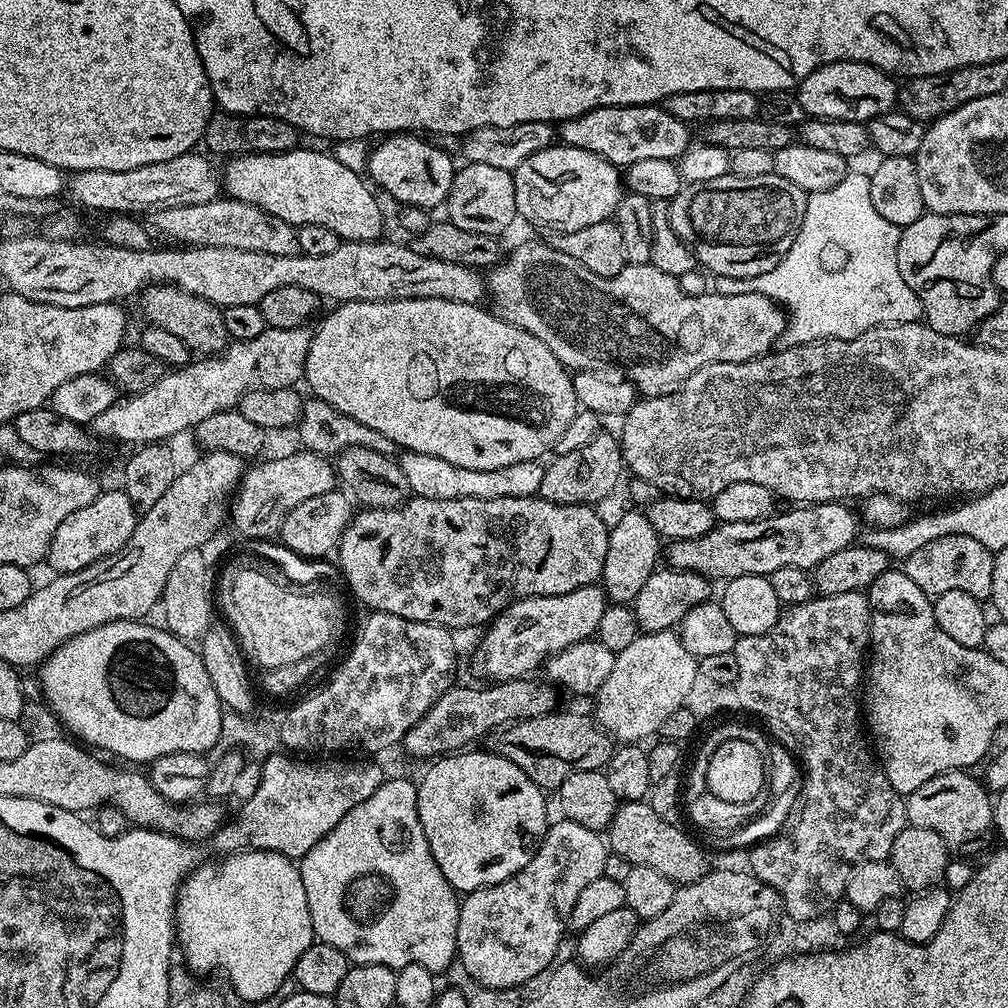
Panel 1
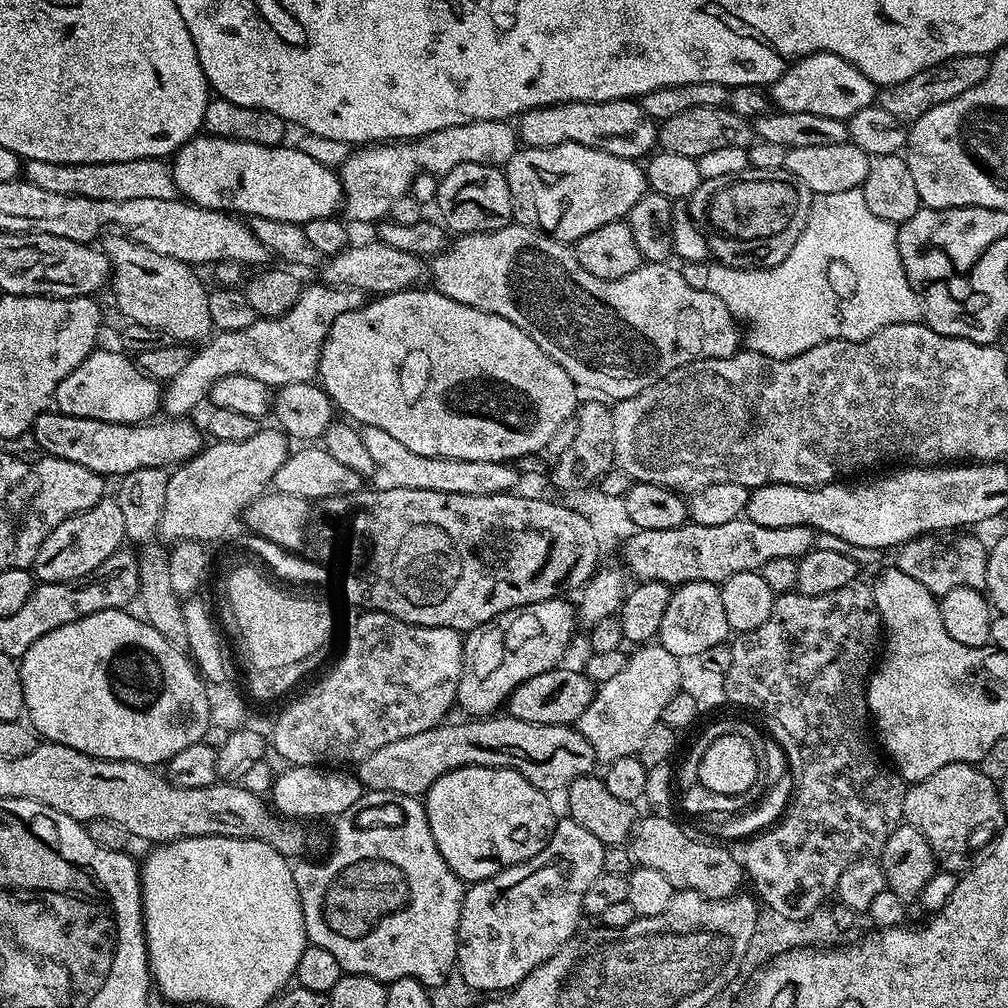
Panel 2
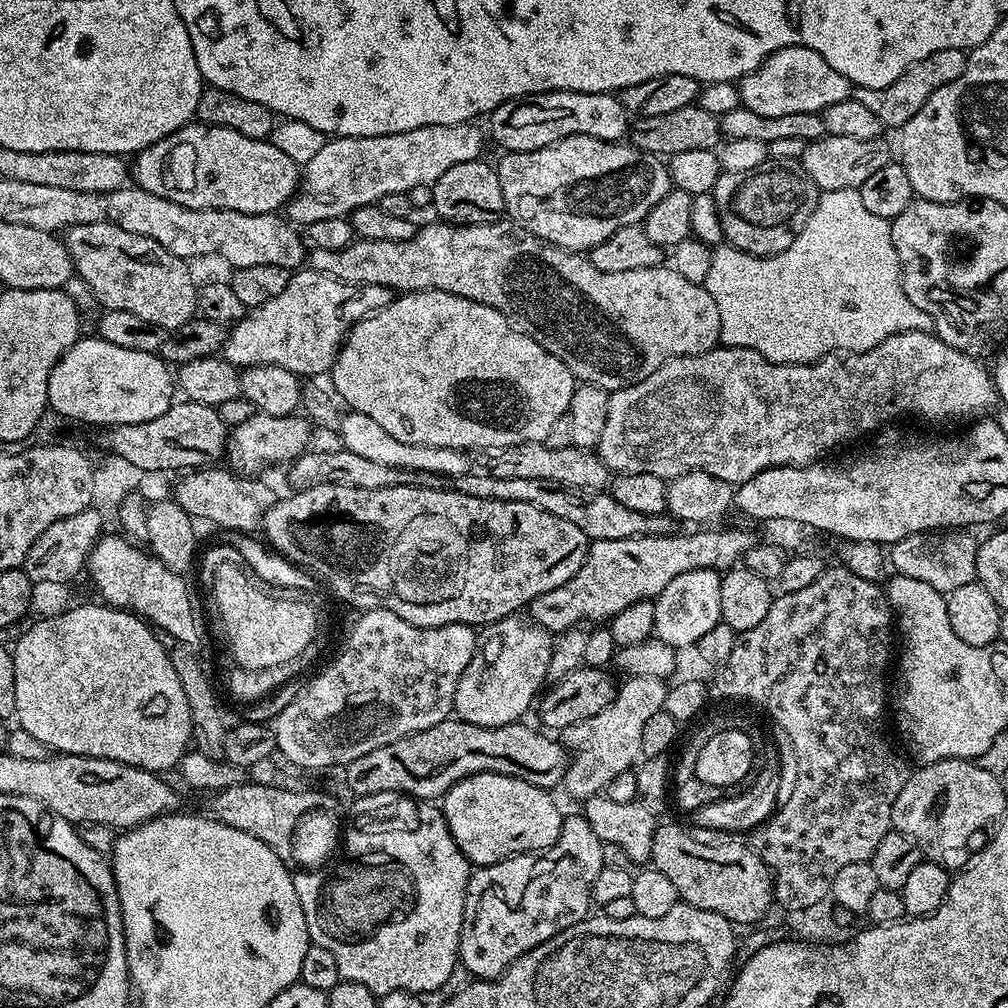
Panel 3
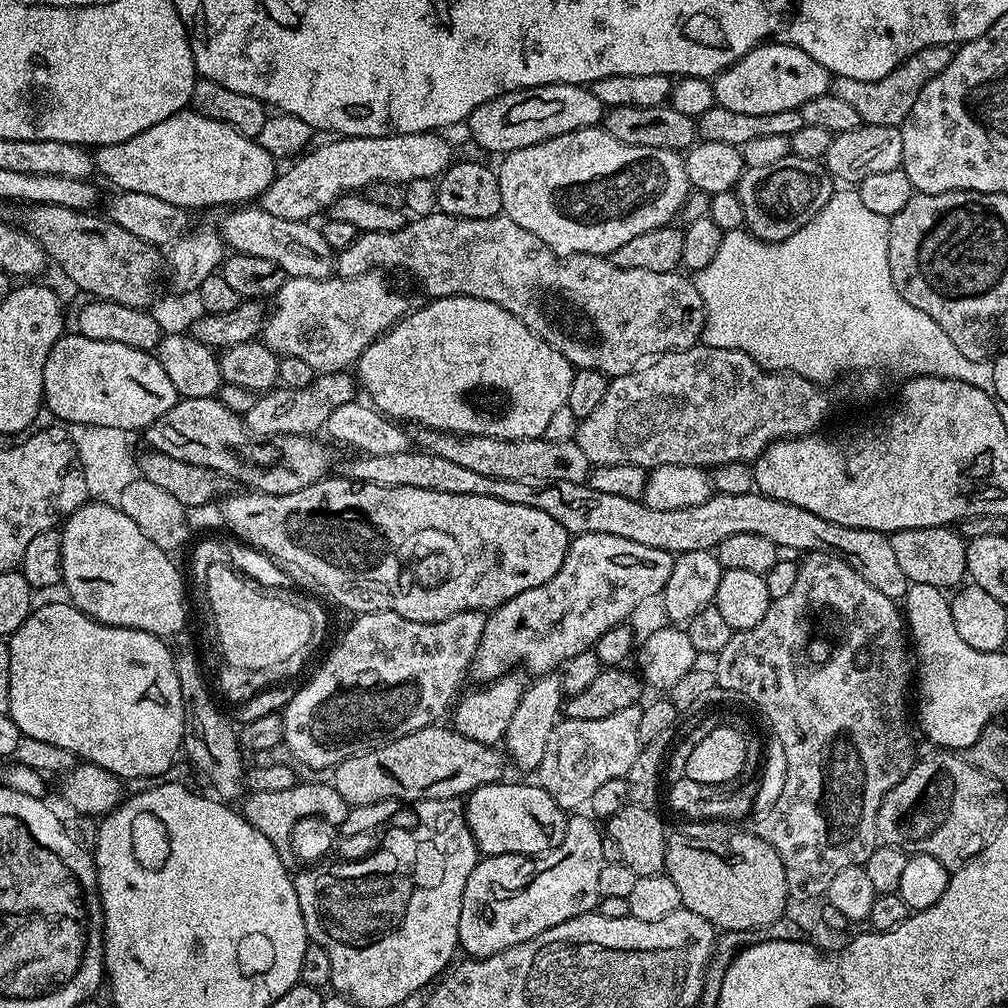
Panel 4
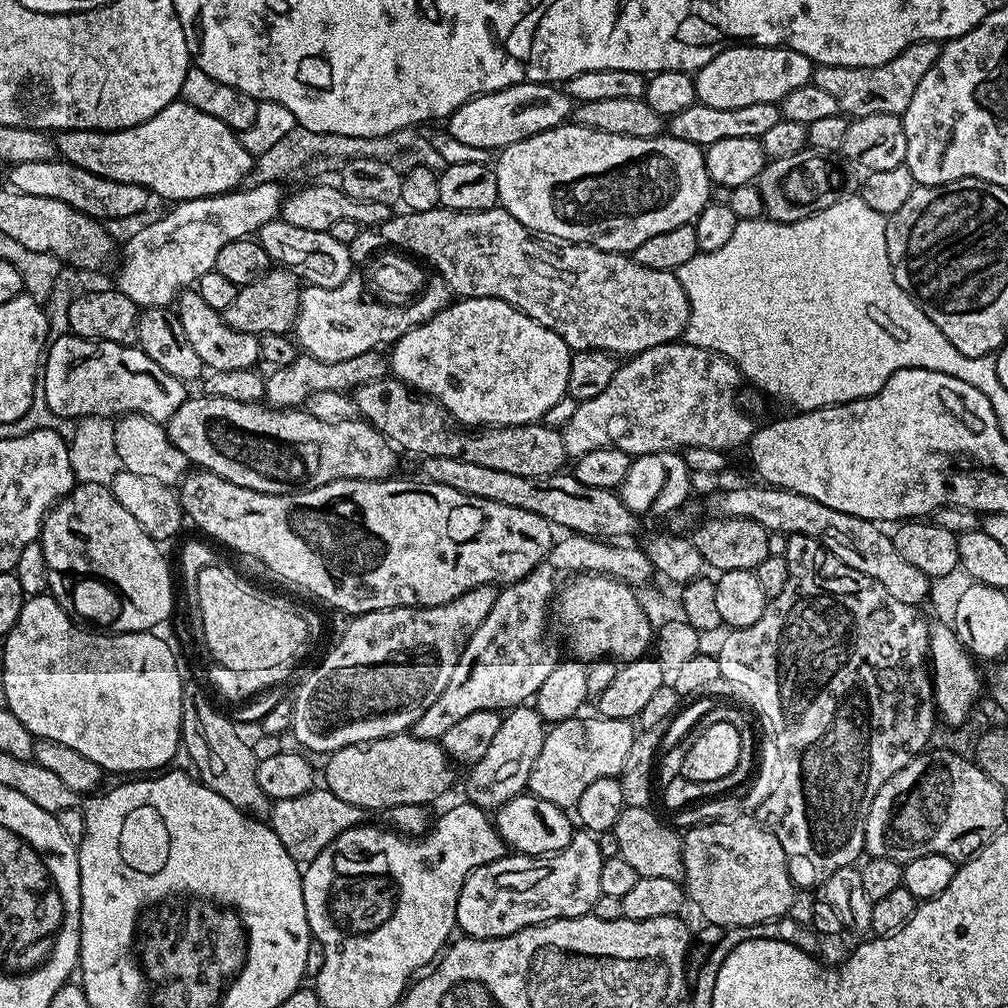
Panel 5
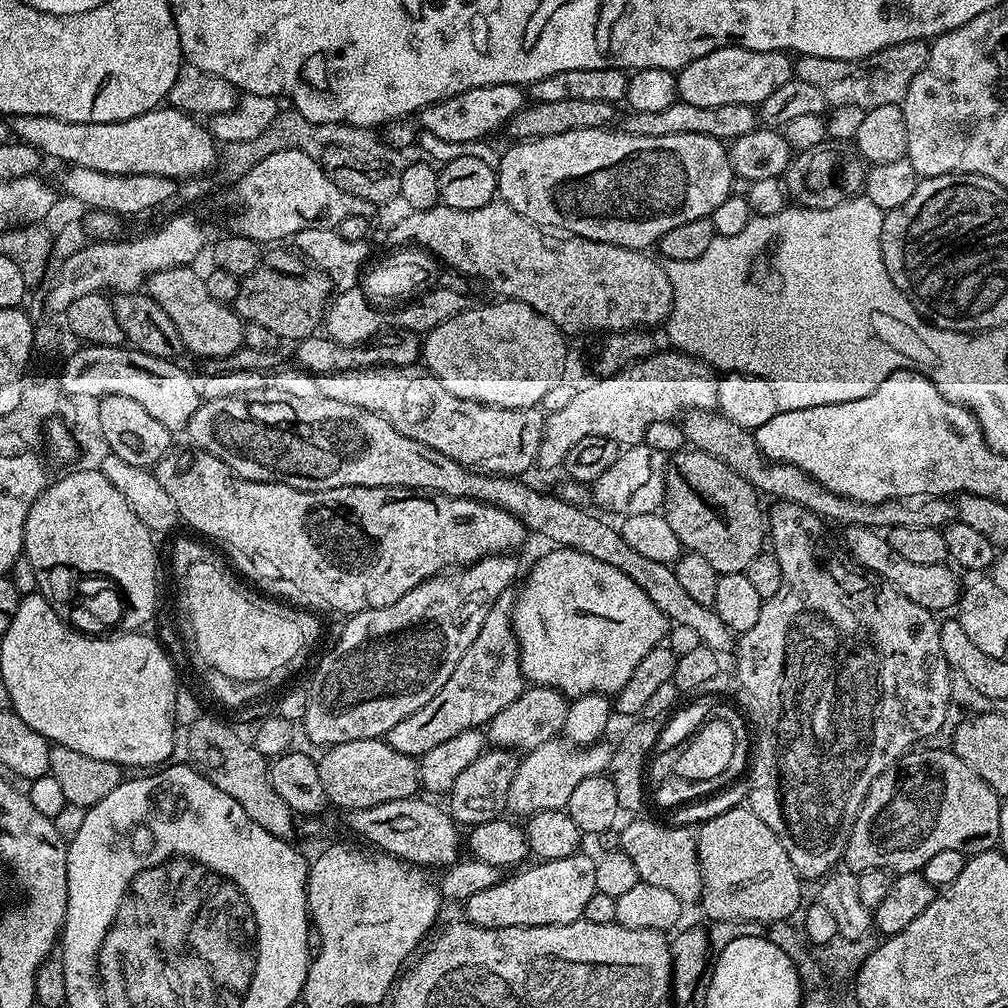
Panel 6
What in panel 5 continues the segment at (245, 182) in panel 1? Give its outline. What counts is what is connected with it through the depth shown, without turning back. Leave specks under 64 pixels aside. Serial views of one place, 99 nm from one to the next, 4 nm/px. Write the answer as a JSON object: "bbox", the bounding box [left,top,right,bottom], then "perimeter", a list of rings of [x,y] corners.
{"bbox":[55,98,254,202],"perimeter":[[[179,98],[170,106],[158,110],[154,118],[146,118],[146,122],[133,128],[123,128],[117,132],[98,132],[90,128],[70,130],[59,133],[55,142],[57,153],[74,166],[82,166],[82,170],[90,170],[90,174],[98,174],[114,182],[142,186],[153,197],[161,196],[167,202],[235,192],[245,183],[254,163],[254,156],[243,146],[239,135],[226,126],[226,122],[218,122],[218,118],[202,114],[202,110],[194,110],[194,106]]]}

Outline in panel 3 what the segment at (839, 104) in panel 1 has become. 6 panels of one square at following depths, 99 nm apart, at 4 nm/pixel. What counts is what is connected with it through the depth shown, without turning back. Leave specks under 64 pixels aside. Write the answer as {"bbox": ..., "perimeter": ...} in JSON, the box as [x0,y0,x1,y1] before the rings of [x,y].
{"bbox":[738,44,852,118],"perimeter":[[[801,44],[778,50],[770,54],[750,74],[746,74],[738,82],[740,103],[746,110],[754,110],[754,114],[762,114],[762,118],[782,118],[782,114],[823,114],[834,102],[849,99],[852,85],[844,75],[838,74],[822,54]]]}

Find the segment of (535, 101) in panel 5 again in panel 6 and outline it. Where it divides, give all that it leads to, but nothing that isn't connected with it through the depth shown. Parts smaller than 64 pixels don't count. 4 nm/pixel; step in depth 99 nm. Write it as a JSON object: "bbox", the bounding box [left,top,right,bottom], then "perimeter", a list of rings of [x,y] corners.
{"bbox":[418,84,526,142],"perimeter":[[[518,84],[478,86],[457,96],[439,100],[418,113],[420,128],[445,142],[474,142],[491,137],[491,132],[503,129],[526,106],[526,92]]]}

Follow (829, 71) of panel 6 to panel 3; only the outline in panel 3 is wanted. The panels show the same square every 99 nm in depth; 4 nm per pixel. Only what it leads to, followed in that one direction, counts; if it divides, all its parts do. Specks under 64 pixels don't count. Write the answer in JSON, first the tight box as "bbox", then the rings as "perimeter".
{"bbox":[854,48,968,130],"perimeter":[[[963,48],[938,50],[938,54],[922,58],[922,62],[914,62],[914,66],[910,66],[890,86],[856,88],[854,99],[862,102],[862,106],[867,106],[878,117],[878,122],[884,124],[885,129],[899,130],[903,124],[910,122],[910,118],[914,118],[914,114],[918,114],[918,110],[922,110],[922,106],[926,106],[926,98],[930,98],[934,90],[946,86],[946,82],[954,82],[954,78],[962,74],[967,61],[968,57]]]}

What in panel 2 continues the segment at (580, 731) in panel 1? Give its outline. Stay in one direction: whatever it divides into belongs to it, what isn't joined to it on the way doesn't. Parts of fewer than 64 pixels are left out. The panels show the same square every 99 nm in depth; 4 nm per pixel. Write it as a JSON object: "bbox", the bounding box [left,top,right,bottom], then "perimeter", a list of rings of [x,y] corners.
{"bbox":[358,714,597,797],"perimeter":[[[493,714],[487,718],[468,718],[465,724],[445,722],[436,728],[422,730],[422,734],[410,734],[410,738],[398,738],[398,742],[390,742],[382,746],[382,750],[374,750],[365,760],[359,761],[358,775],[360,783],[369,792],[397,792],[403,796],[423,797],[428,787],[442,774],[455,768],[465,766],[486,766],[487,768],[509,768],[522,778],[529,780],[535,788],[545,794],[553,794],[567,789],[580,776],[587,776],[597,767],[594,746],[586,742],[586,738],[571,724],[539,724],[538,722],[522,722],[507,714]]]}

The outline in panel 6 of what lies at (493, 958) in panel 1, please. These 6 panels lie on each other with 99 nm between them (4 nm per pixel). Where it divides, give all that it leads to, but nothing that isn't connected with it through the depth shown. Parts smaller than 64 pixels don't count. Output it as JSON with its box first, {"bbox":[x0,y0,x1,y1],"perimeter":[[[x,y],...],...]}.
{"bbox":[462,855,596,928],"perimeter":[[[584,855],[532,862],[536,864],[529,863],[508,874],[513,876],[505,875],[494,886],[478,890],[478,894],[463,901],[462,908],[468,915],[465,916],[467,923],[483,928],[529,928],[547,924],[569,924],[581,919],[586,910],[586,902],[590,902],[590,898],[596,893],[596,862],[591,855]]]}

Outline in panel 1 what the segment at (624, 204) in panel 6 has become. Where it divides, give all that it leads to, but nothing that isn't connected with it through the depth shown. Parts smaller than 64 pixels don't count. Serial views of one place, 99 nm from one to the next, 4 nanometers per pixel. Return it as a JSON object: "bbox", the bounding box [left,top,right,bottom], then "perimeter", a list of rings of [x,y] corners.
{"bbox":[512,142,626,234],"perimeter":[[[563,142],[538,150],[538,154],[530,154],[530,158],[526,158],[526,162],[512,173],[512,181],[517,213],[540,228],[549,228],[552,234],[582,230],[582,226],[594,226],[594,222],[613,219],[620,198],[626,192],[621,169],[617,165],[598,154],[590,154],[590,150],[578,150]]]}

